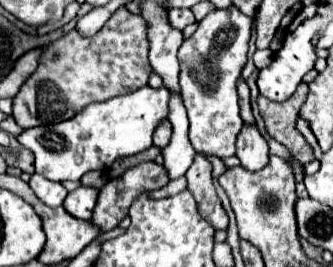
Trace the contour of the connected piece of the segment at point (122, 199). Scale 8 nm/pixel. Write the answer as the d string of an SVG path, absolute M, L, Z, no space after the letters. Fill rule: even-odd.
M141 162L131 166L119 178L111 178L101 190L97 198L97 206L93 212L95 224L107 232L113 230L123 218L127 218L127 210L131 200L143 190L157 190L167 186L169 174L163 164L157 162Z

